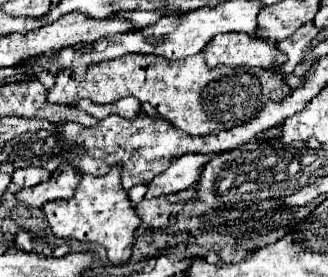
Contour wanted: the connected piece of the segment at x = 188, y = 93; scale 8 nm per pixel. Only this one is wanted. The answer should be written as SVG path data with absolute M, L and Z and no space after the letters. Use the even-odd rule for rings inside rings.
M135 53L97 63L83 75L77 75L71 69L61 69L47 101L73 105L77 99L87 97L93 103L113 103L127 95L151 103L163 119L187 135L213 135L245 121L253 121L267 101L283 101L283 97L289 97L291 87L285 83L283 75L271 69L239 69L225 65L209 69L203 53L173 63L159 55Z

